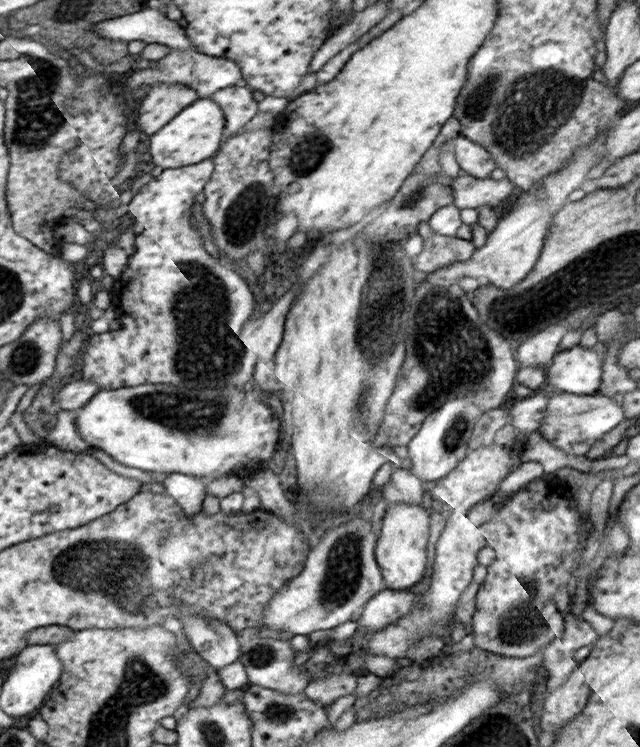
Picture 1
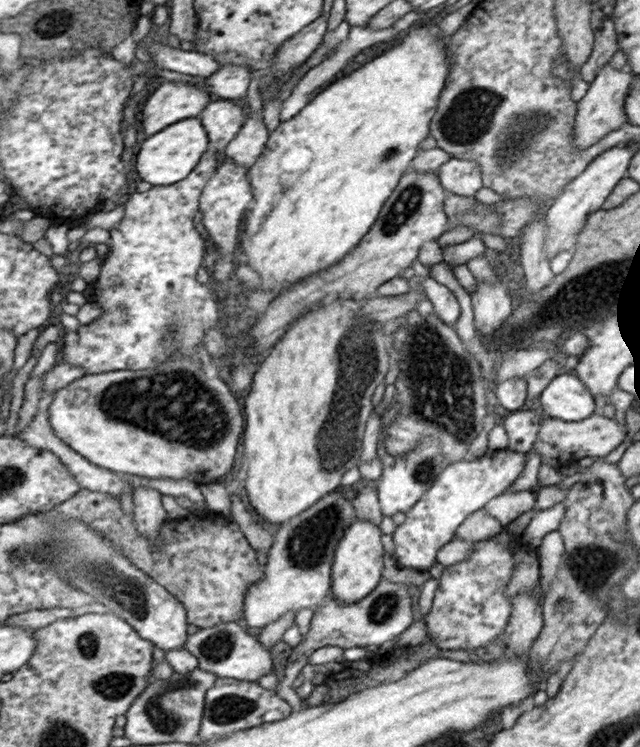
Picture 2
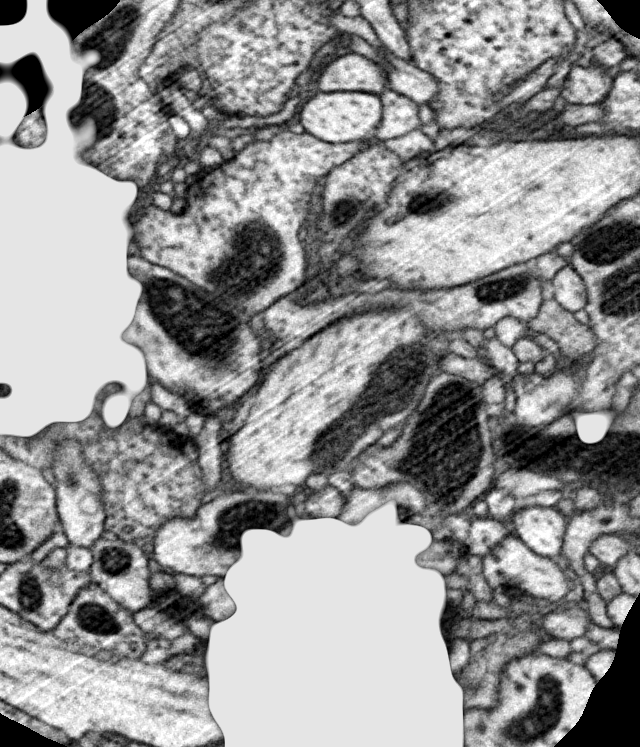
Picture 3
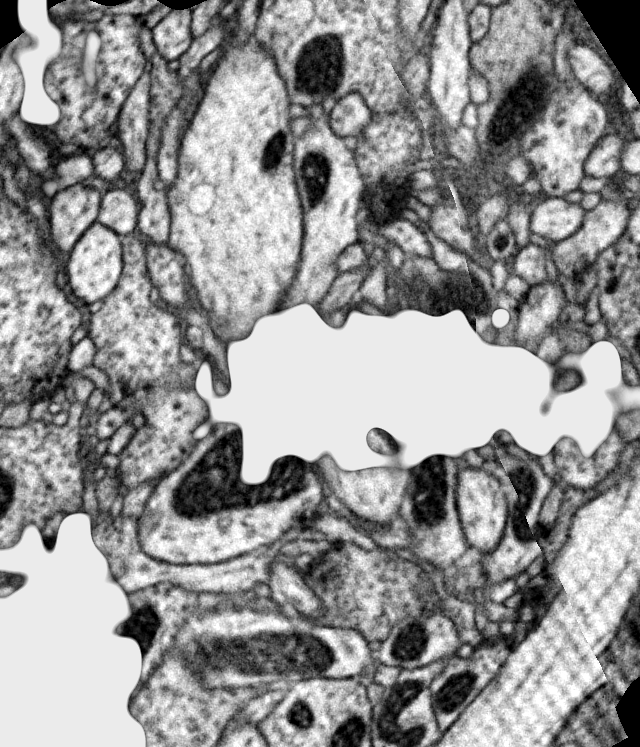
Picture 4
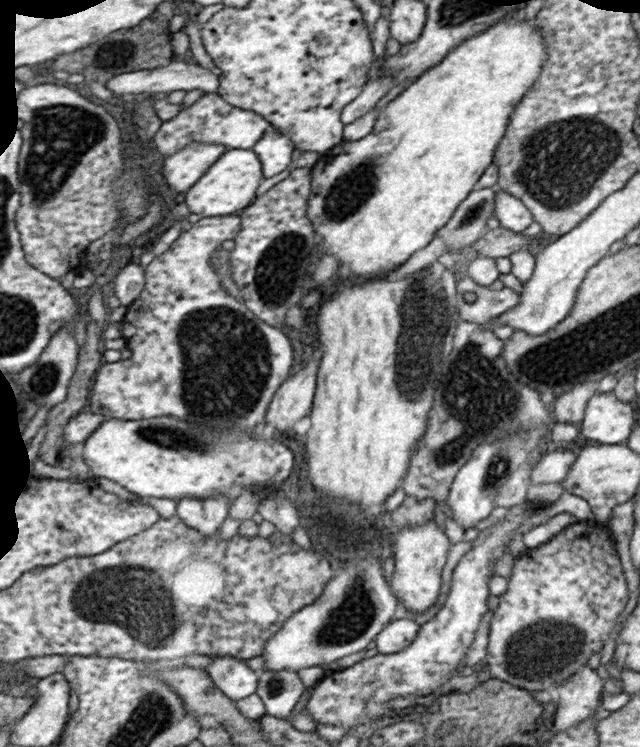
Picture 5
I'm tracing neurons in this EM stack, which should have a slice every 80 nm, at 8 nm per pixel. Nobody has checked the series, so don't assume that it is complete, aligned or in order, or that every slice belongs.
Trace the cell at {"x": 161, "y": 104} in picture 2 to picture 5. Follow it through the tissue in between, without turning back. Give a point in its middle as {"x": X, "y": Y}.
{"x": 182, "y": 171}

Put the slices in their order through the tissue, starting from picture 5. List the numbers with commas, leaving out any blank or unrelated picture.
5, 1, 3, 2, 4

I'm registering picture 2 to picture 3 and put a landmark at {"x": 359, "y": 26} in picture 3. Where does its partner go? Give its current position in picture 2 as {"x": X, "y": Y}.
{"x": 141, "y": 67}

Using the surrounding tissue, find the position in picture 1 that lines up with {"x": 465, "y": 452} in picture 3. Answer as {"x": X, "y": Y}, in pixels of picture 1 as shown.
{"x": 474, "y": 349}

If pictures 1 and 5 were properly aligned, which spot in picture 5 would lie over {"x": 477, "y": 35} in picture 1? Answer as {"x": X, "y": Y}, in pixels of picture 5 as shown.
{"x": 511, "y": 85}

